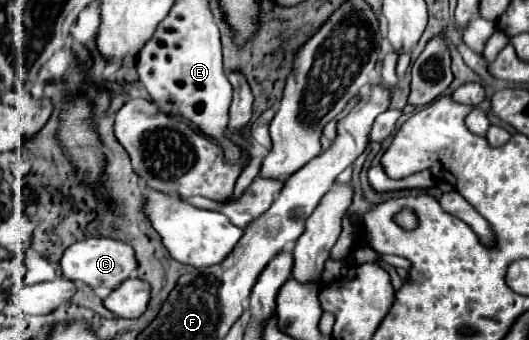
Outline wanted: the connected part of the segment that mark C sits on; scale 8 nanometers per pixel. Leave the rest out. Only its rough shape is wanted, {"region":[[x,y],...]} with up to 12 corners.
{"region":[[86,238],[66,248],[62,276],[114,290],[136,270],[120,240]]}

